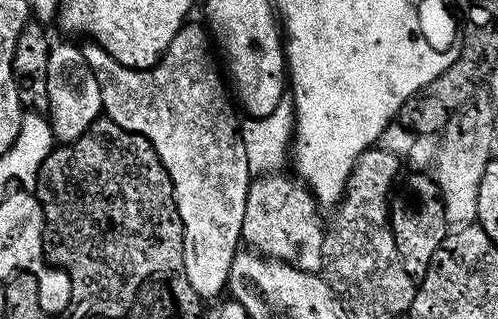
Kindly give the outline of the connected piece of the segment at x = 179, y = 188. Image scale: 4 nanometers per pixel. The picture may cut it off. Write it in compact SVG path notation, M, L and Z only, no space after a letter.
M186 23L180 28L180 33L172 40L160 62L151 69L126 67L95 43L85 44L83 50L86 63L90 63L98 79L98 87L102 91L103 112L114 123L118 123L118 127L131 133L140 133L151 141L158 159L166 167L184 228L186 279L190 279L190 287L194 287L201 299L208 299L218 296L220 292L223 294L228 288L230 267L242 245L246 195L254 176L247 167L246 152L240 134L242 121L240 117L236 118L238 109L230 96L229 86L221 70L220 73L216 70L217 58L214 56L209 34L203 24L192 24Z

